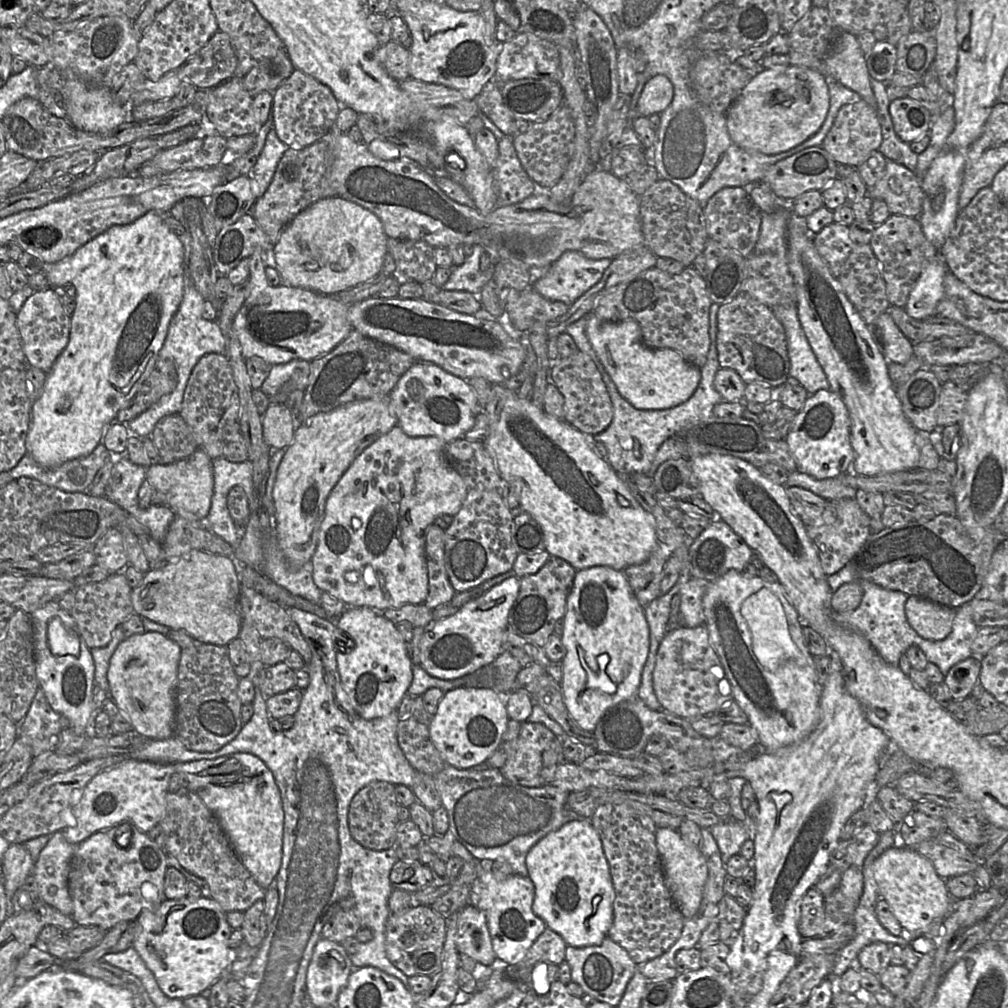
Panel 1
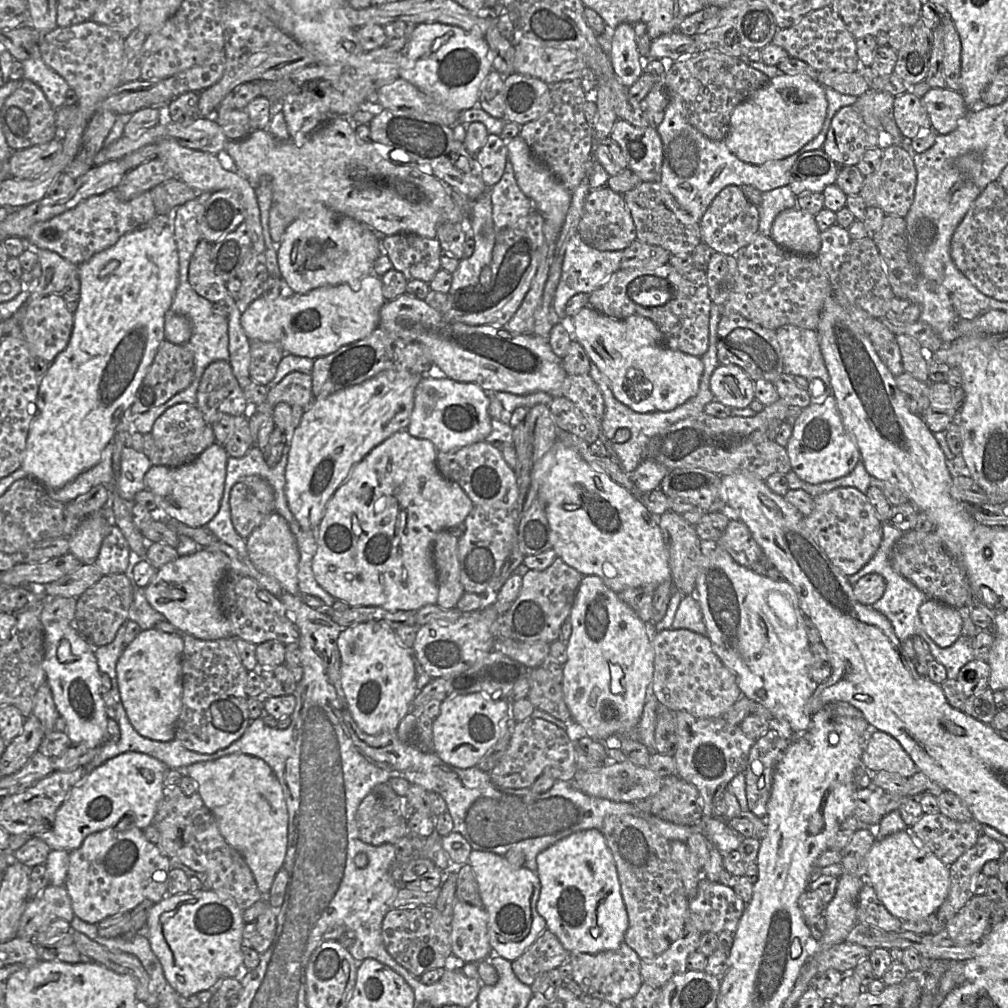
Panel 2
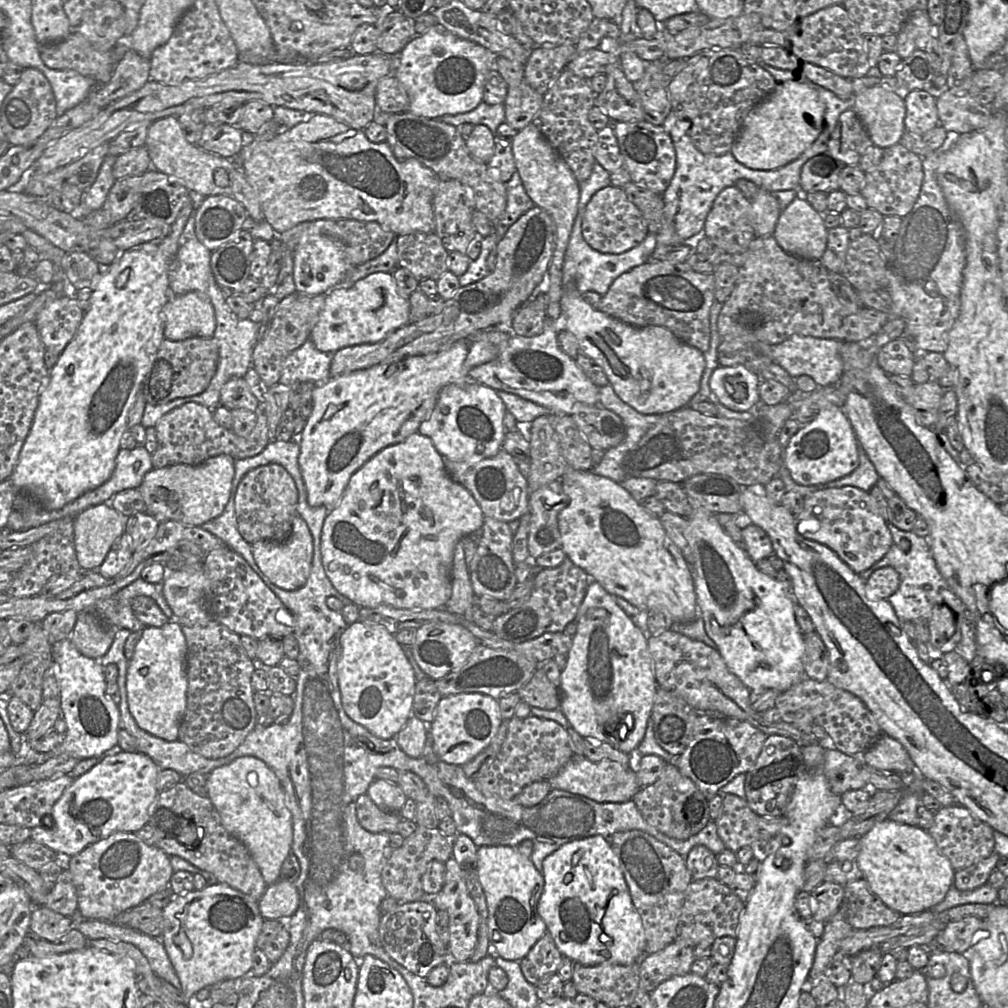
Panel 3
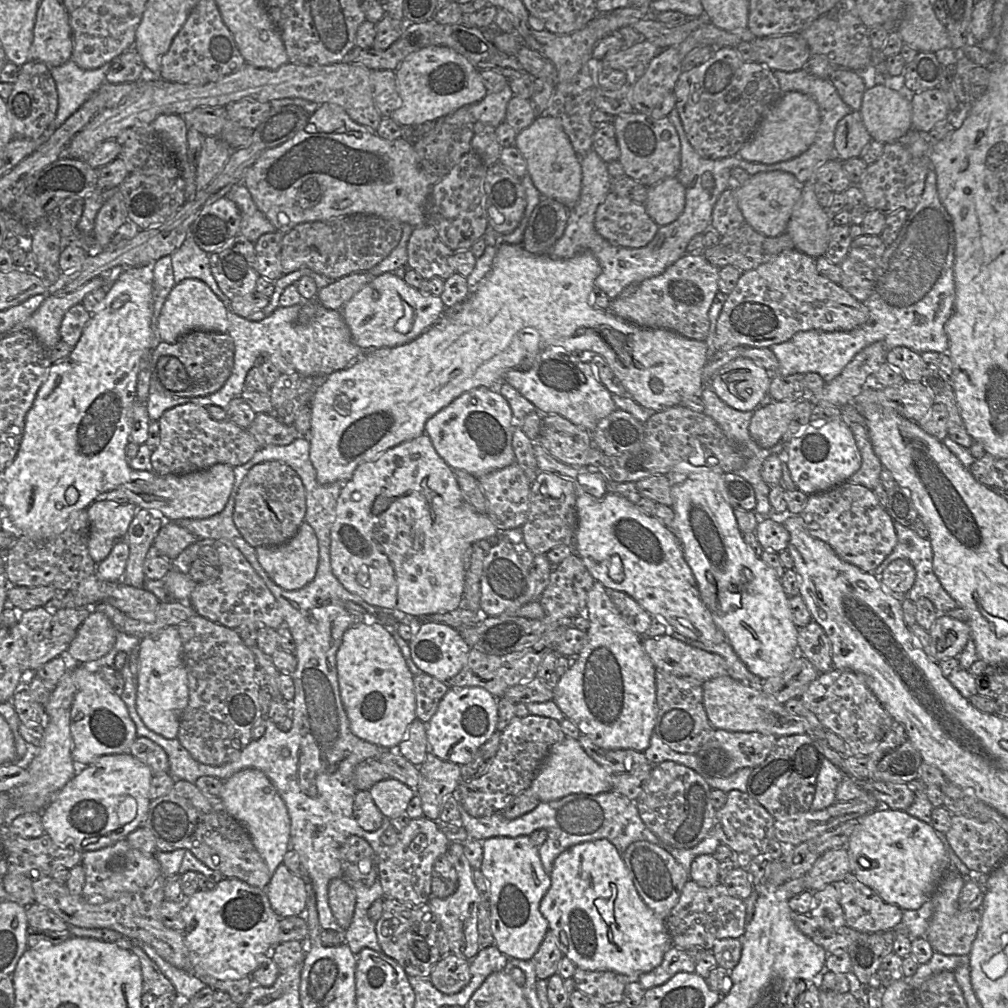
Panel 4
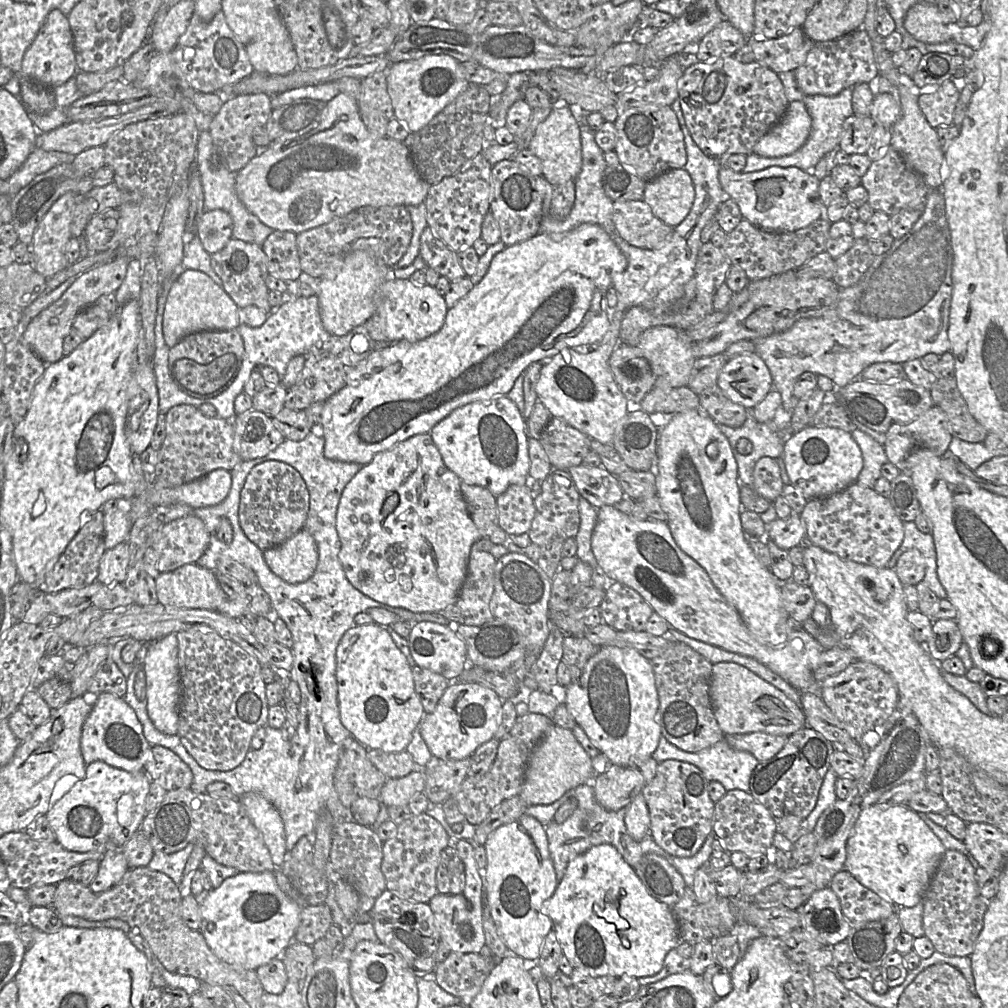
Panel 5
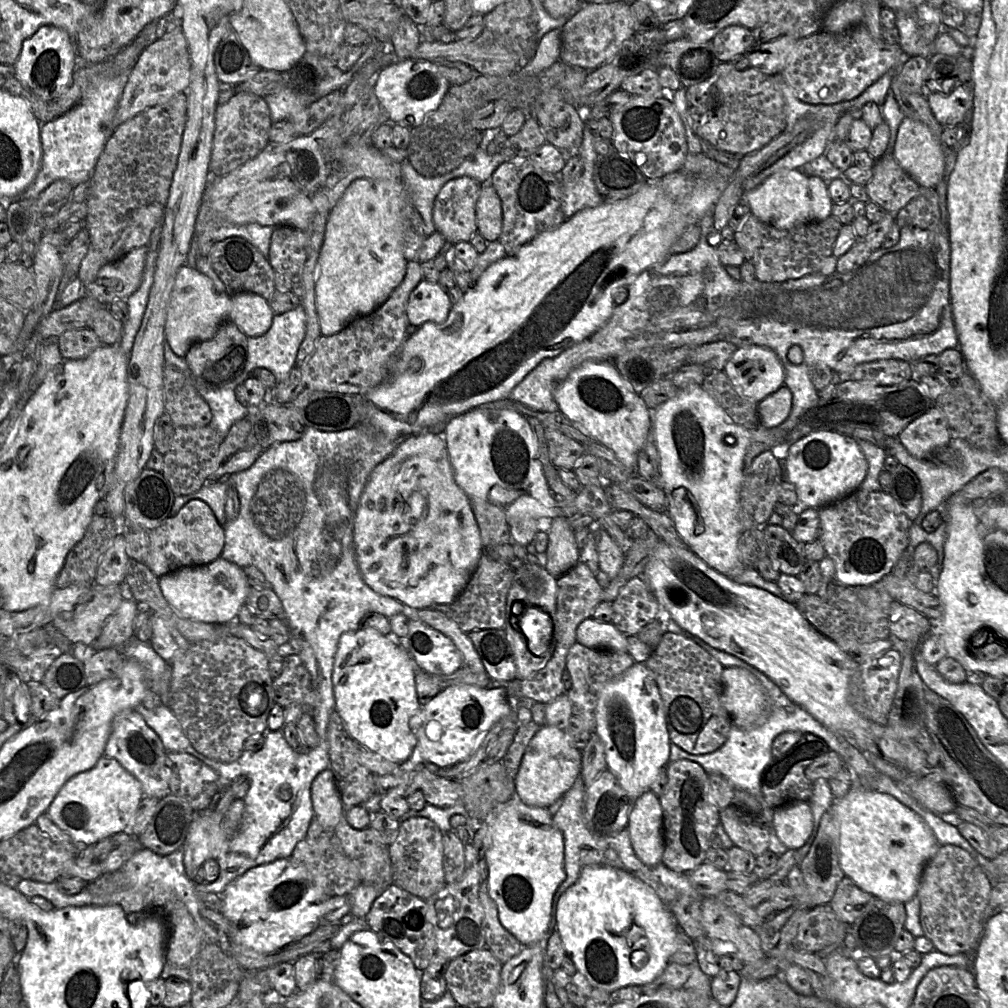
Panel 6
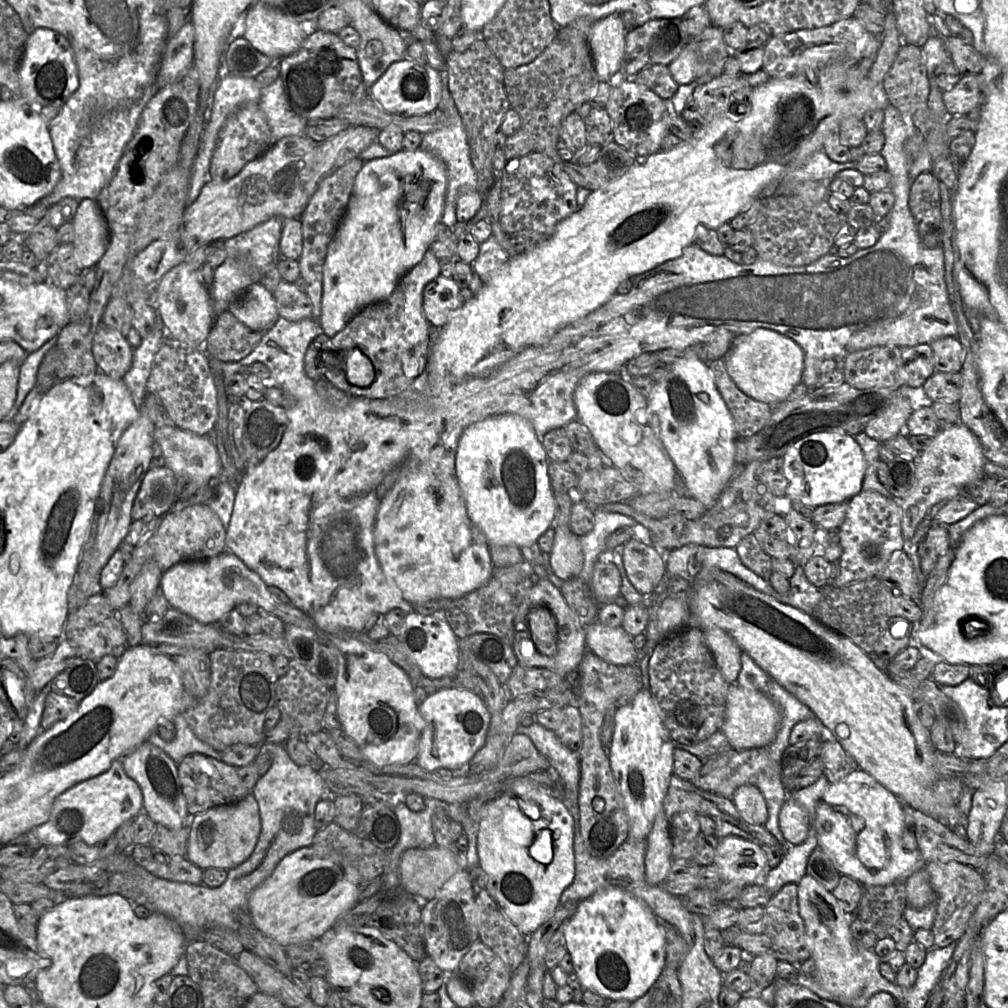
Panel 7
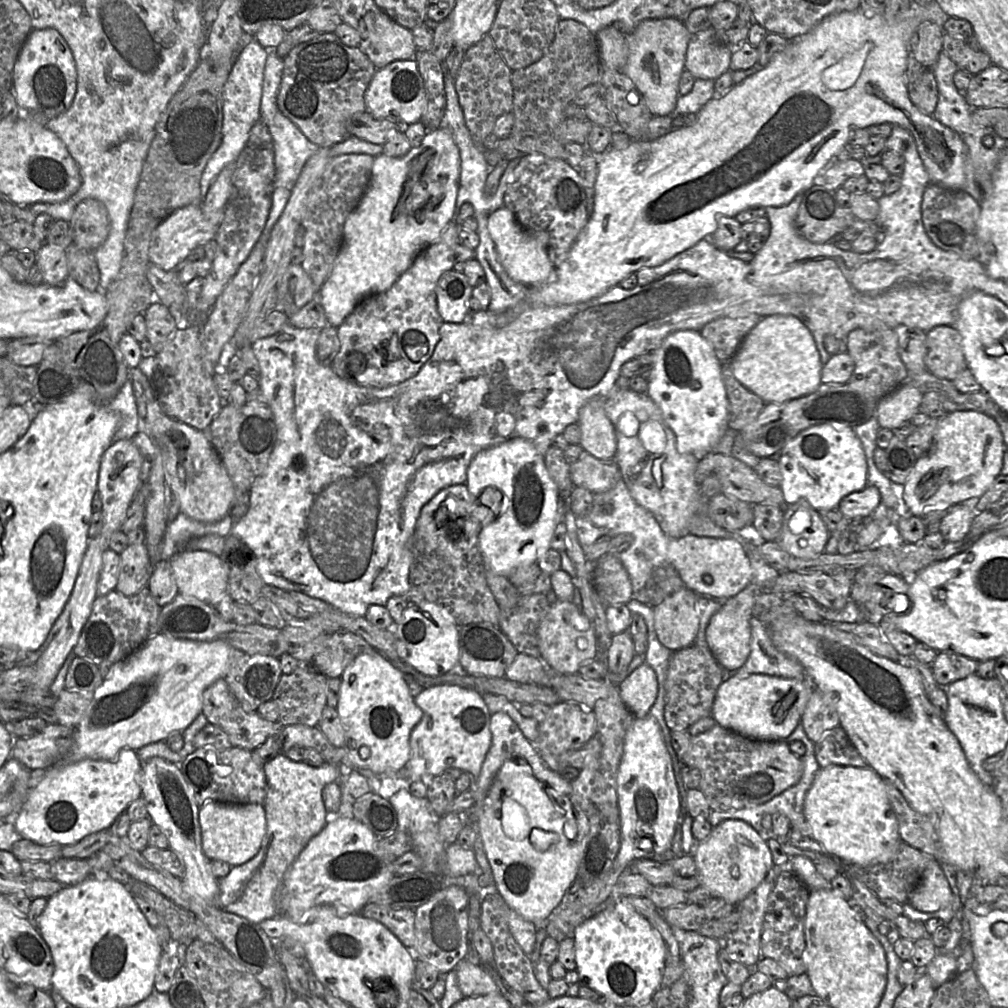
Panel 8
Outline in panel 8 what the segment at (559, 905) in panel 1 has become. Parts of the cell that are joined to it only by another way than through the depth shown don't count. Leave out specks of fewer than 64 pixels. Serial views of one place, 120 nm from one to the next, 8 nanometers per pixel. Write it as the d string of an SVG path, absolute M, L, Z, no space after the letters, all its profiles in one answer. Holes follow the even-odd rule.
M617 902L577 926L573 933L580 982L619 1005L652 1000L665 965L666 946L660 933L632 905Z

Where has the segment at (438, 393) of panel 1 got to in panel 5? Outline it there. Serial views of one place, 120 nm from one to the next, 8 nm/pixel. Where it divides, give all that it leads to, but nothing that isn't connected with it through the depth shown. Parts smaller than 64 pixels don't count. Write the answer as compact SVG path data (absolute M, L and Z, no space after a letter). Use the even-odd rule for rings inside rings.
M507 396L472 402L453 410L430 431L445 466L470 485L482 486L497 497L511 485L527 485L537 494L540 485L529 478L529 435L526 420Z

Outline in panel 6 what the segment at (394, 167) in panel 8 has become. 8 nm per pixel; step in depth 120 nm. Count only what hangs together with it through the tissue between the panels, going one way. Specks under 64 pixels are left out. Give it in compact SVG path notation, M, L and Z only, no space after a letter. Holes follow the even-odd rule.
M359 178L348 186L330 211L315 270L315 301L321 335L336 334L354 319L374 312L400 285L408 263L403 255L403 209L407 204L410 204L407 189L401 178Z

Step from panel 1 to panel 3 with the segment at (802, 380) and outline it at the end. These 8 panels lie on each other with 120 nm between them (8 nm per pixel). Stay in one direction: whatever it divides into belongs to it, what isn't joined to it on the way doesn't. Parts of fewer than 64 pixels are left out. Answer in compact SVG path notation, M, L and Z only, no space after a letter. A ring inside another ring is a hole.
M794 334L783 342L773 345L774 362L784 368L794 379L808 375L818 387L836 383L843 373L841 349L844 341L831 338L816 338Z

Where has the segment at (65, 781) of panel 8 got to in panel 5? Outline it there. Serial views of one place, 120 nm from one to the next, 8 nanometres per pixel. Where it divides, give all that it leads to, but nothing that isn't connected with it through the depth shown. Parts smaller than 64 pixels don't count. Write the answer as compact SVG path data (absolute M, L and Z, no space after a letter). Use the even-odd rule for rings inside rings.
M101 760L93 761L86 767L86 775L76 782L61 798L56 800L46 813L46 818L64 848L75 852L96 851L106 843L125 845L138 832L146 814L146 797L151 779L145 771L132 773L116 768Z

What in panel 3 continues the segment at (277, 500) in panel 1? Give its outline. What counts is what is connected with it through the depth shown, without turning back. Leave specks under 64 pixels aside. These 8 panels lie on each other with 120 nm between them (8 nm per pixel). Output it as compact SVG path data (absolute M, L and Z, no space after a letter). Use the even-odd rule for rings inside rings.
M511 322L497 324L468 335L448 349L429 355L408 356L400 361L378 364L336 378L330 378L312 390L313 409L300 437L298 464L312 507L333 509L351 476L375 454L387 446L405 440L417 432L419 425L432 412L440 390L448 384L465 384L472 368L496 358L499 346L512 333Z

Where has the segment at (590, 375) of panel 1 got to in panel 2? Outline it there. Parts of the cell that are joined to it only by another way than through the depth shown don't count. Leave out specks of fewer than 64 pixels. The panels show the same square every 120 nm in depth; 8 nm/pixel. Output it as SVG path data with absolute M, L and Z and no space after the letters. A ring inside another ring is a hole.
M590 374L567 375L561 386L560 396L570 400L586 416L603 420L603 397Z

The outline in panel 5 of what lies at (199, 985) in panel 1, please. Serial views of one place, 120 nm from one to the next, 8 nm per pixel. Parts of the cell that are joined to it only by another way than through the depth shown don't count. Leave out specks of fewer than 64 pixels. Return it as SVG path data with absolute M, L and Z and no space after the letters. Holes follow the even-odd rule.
M274 871L240 872L225 879L218 888L208 891L199 902L201 926L208 947L222 961L243 969L256 970L279 957L294 941L302 907L277 885Z

